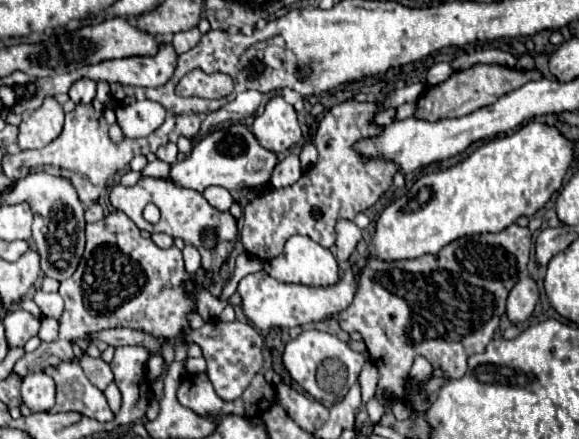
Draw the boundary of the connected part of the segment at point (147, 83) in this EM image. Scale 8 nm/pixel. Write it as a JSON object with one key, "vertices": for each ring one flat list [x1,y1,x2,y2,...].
{"vertices":[[161,39,161,43,165,45,161,45,157,57,125,57,125,59,103,61,101,65,89,65,77,69,71,75,71,81,89,77,93,81,105,81,109,85,121,83,133,87,161,87,173,75,177,59,171,41]]}

